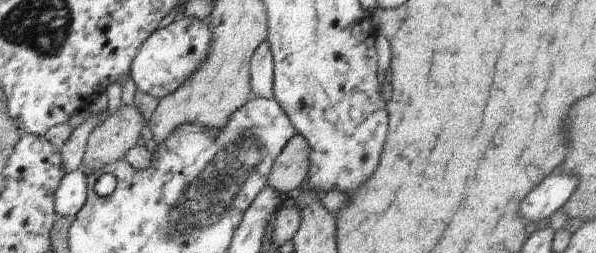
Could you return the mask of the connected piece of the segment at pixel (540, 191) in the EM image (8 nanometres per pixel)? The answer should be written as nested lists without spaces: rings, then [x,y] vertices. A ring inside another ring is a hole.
[[[552,174],[542,180],[522,202],[522,216],[526,224],[540,222],[564,207],[576,190],[578,178],[572,174]]]

